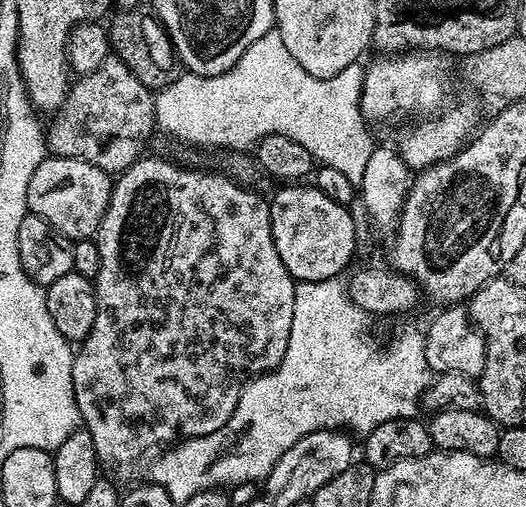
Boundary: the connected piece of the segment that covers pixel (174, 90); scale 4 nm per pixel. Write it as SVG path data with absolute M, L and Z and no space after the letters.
M270 31L262 39L254 39L250 47L225 73L213 77L203 77L197 73L181 72L155 94L156 124L162 130L173 133L188 145L205 145L208 149L223 151L244 151L255 146L271 133L289 136L306 147L312 158L320 165L329 165L342 171L350 183L360 186L366 163L374 148L372 137L368 134L369 122L360 112L360 88L364 82L364 70L359 64L352 64L334 74L332 78L315 78L304 70L290 55L282 35Z

